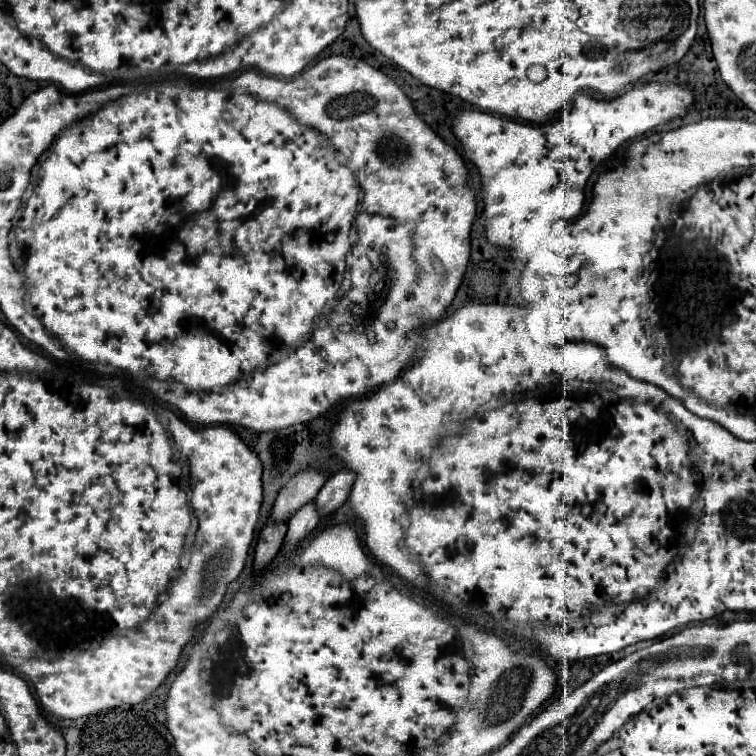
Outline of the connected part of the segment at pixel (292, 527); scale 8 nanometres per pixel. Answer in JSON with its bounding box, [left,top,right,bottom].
[284,500,320,552]

